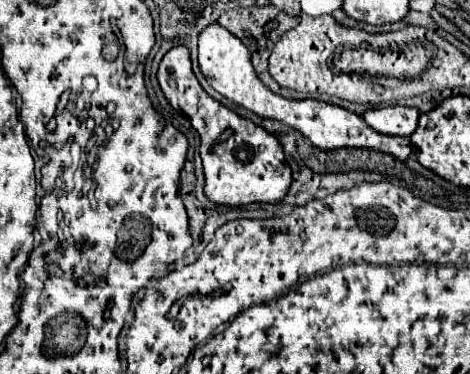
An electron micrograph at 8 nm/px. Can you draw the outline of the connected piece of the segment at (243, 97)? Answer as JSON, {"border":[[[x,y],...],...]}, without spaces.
{"border":[[[219,23],[209,25],[199,35],[199,67],[201,67],[201,73],[205,75],[207,83],[217,93],[221,93],[223,97],[231,99],[233,103],[245,107],[247,111],[253,111],[259,117],[265,117],[271,121],[281,121],[281,123],[301,131],[319,149],[329,151],[329,149],[341,149],[341,147],[359,147],[359,149],[377,149],[377,151],[389,153],[393,157],[399,157],[401,161],[409,157],[411,147],[409,147],[407,137],[383,137],[381,133],[371,131],[359,115],[355,115],[343,107],[331,105],[331,103],[323,103],[323,101],[315,101],[315,99],[293,101],[293,99],[285,99],[285,97],[269,91],[253,71],[251,53],[245,49],[245,45],[235,35],[231,35]]]}

